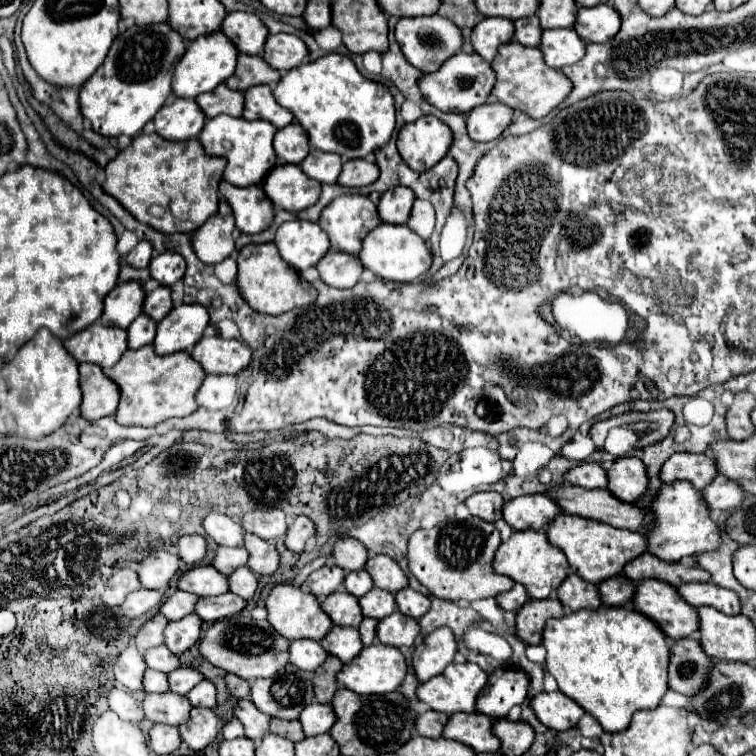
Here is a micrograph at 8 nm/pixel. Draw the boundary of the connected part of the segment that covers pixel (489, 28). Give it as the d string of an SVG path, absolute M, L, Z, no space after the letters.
M484 18L480 24L474 26L472 44L474 50L486 60L492 62L498 46L510 42L514 36L514 22L508 18Z

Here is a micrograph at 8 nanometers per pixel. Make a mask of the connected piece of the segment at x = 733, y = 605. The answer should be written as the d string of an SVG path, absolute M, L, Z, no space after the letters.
M692 582L680 584L678 594L694 608L712 606L724 614L740 614L740 600L732 590L724 590L712 582Z

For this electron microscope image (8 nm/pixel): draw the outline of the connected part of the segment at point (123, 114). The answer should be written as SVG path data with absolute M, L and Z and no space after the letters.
M168 22L150 24L150 26L130 26L122 32L112 44L102 66L92 74L92 78L80 90L80 108L84 118L90 118L92 128L104 136L136 136L144 128L146 122L154 118L154 114L164 106L168 96L172 94L172 76L178 60L186 52L184 38L168 26Z

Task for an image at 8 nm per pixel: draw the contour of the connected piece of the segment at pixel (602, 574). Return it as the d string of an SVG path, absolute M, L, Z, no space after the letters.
M558 514L548 524L546 538L548 538L548 544L560 548L566 554L570 570L576 576L580 576L582 580L592 582L592 584L600 584L602 580L620 574L622 568L630 560L634 560L646 552L646 538L640 532L612 528L602 522L586 520L586 518L570 516L570 514Z

